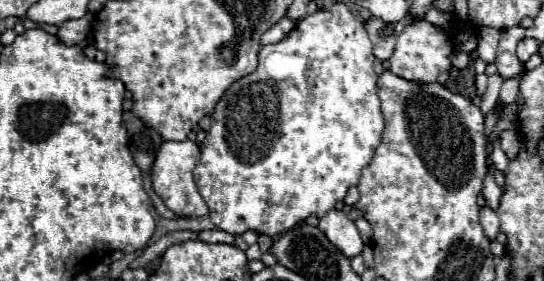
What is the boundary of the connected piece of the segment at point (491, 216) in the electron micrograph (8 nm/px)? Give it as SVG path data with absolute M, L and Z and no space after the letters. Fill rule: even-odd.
M480 207L480 225L488 239L496 239L500 223L498 223L498 215L490 207Z

